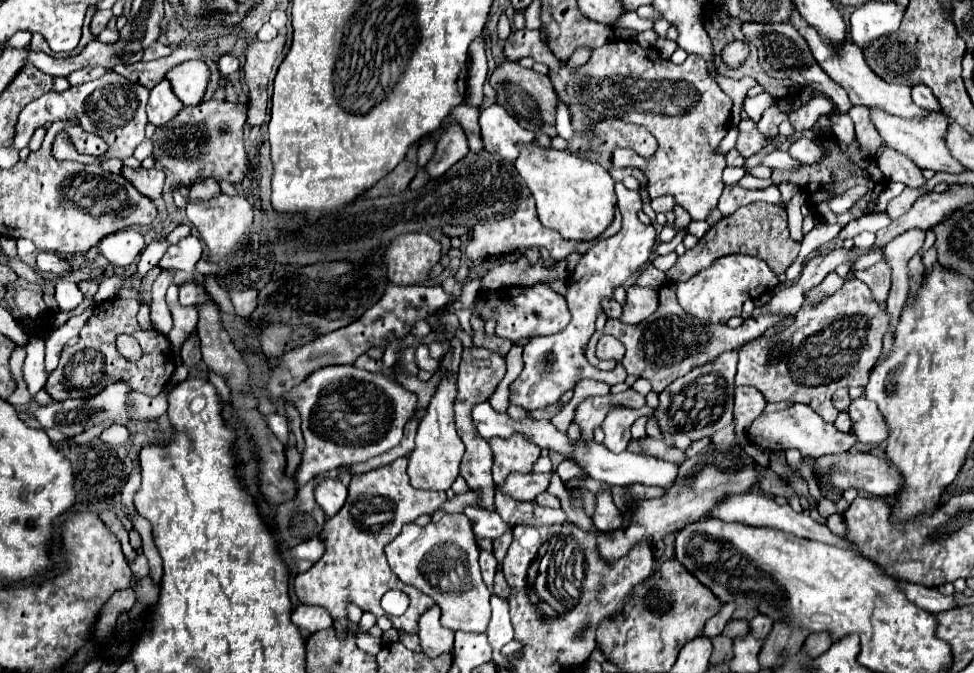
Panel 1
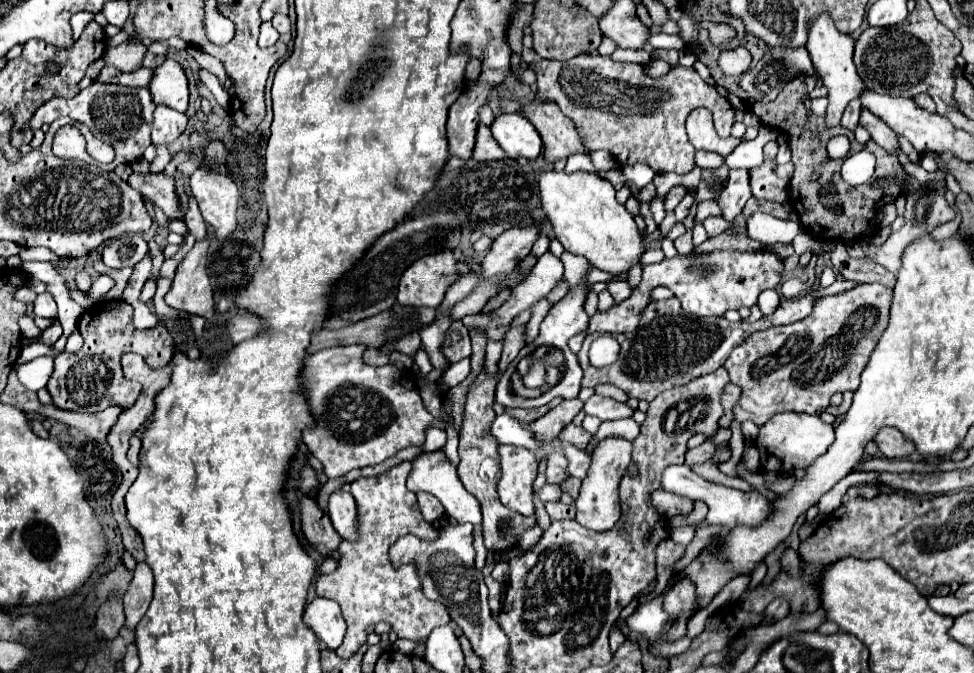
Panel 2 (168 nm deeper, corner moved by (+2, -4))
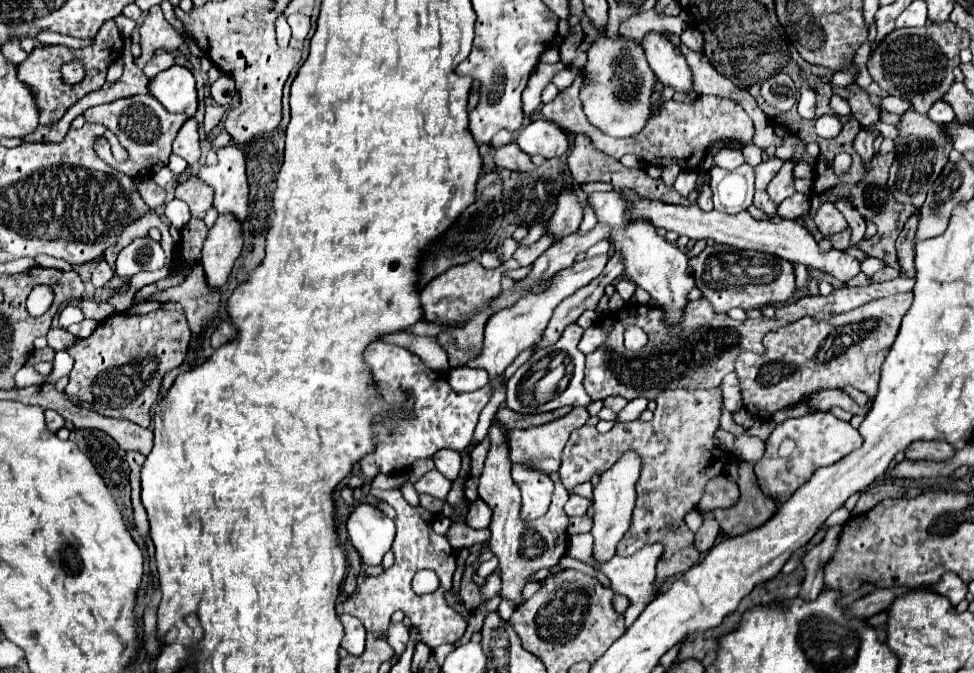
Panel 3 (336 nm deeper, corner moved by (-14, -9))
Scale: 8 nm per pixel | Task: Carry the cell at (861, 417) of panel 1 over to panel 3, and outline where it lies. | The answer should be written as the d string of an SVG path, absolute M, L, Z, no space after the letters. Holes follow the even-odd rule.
M914 441L906 451L906 459L930 459L930 461L946 461L952 457L956 449L946 441Z

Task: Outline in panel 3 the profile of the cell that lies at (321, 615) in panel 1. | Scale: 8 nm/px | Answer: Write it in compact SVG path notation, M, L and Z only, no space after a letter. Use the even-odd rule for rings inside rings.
M340 615L340 621L344 627L344 641L340 645L352 655L360 655L364 651L364 641L366 641L364 625L352 615Z

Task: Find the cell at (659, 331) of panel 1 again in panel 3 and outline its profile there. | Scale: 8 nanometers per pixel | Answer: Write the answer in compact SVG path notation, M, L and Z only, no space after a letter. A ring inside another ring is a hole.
M898 277L894 281L884 281L884 283L870 283L866 287L838 287L834 289L832 295L828 297L822 297L822 295L816 295L816 297L802 297L794 303L786 303L782 307L776 309L776 315L772 319L768 317L760 317L760 319L746 319L746 321L734 321L730 319L728 315L720 315L712 309L712 305L708 305L706 299L698 299L698 301L690 301L686 311L684 311L684 319L674 325L674 327L668 327L664 321L662 321L662 311L654 305L638 305L638 303L626 303L622 309L618 311L612 311L610 315L598 319L596 325L600 325L606 333L608 333L608 339L604 341L604 345L600 345L600 349L596 349L594 353L586 355L586 377L584 377L584 389L586 393L590 395L592 401L598 401L598 399L606 399L610 395L620 395L628 401L644 395L646 399L656 399L664 389L688 389L688 391L696 391L696 389L712 389L712 387L718 387L722 377L728 375L730 371L734 371L734 361L736 357L742 353L742 351L764 351L762 347L762 337L770 331L776 331L788 323L794 323L802 317L814 317L814 319L828 319L830 315L834 313L846 313L850 309L856 309L860 305L866 305L868 301L874 301L874 299L880 299L880 297L888 297L888 295L896 295L896 293L902 293L902 291L912 291L914 289L914 277ZM628 325L638 325L646 331L648 335L648 345L636 355L636 353L628 353L622 345L622 333Z

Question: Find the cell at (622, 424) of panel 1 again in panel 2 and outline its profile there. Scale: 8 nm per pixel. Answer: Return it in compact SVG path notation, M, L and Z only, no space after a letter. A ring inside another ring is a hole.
M608 436L604 440L600 440L594 448L594 460L592 466L588 470L588 476L582 480L582 488L580 488L580 496L576 500L576 522L584 524L584 528L602 532L602 530L610 530L614 528L614 524L620 518L620 500L618 500L618 484L624 476L624 470L628 466L628 462L632 452L632 444L626 438L618 438L618 436Z

